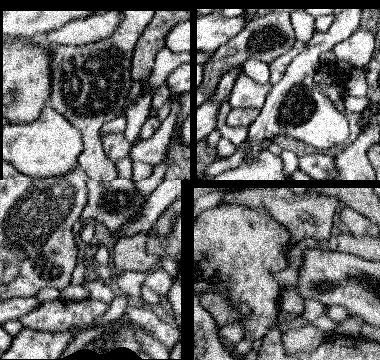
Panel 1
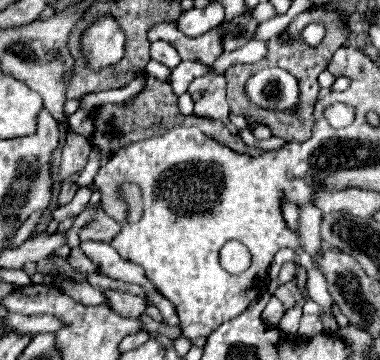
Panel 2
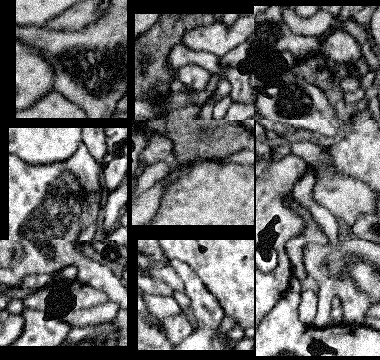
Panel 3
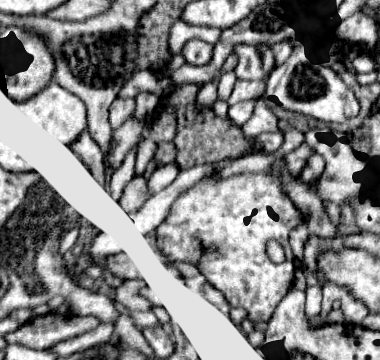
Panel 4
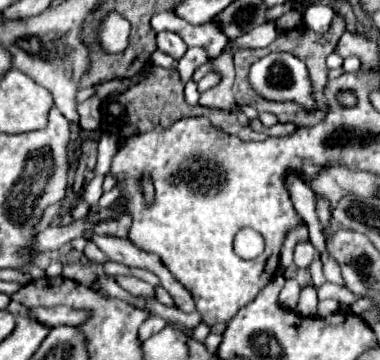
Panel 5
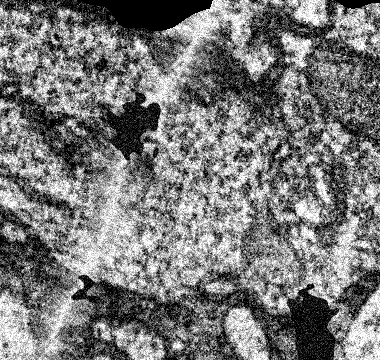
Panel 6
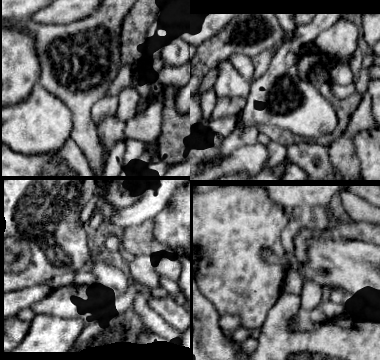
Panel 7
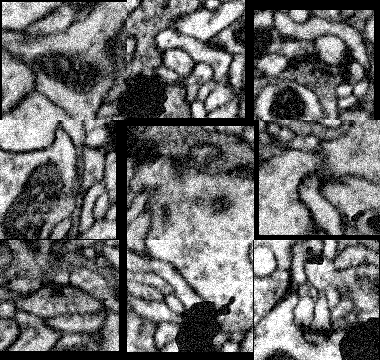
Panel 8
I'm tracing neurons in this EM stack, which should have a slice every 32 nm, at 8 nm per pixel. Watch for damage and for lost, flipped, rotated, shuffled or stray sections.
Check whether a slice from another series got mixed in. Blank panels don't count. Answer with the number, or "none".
6

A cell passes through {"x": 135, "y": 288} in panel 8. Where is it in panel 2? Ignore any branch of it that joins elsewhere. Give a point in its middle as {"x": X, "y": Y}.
{"x": 126, "y": 305}

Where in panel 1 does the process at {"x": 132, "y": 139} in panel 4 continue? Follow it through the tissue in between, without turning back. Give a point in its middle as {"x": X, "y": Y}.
{"x": 115, "y": 147}

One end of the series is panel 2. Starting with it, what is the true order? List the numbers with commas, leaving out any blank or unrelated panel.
2, 5, 8, 3, 4, 7, 1

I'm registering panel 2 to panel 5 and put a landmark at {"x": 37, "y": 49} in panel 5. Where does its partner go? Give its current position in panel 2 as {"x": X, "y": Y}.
{"x": 31, "y": 56}

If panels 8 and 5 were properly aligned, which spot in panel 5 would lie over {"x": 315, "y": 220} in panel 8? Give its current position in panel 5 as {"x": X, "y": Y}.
{"x": 294, "y": 207}

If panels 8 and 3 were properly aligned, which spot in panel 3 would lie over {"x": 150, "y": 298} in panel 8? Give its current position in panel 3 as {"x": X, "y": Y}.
{"x": 161, "y": 296}

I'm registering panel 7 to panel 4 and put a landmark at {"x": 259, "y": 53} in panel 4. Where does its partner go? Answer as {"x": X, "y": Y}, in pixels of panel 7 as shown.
{"x": 238, "y": 67}

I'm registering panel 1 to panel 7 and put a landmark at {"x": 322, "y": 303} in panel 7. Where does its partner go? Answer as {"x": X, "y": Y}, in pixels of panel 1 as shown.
{"x": 321, "y": 320}

